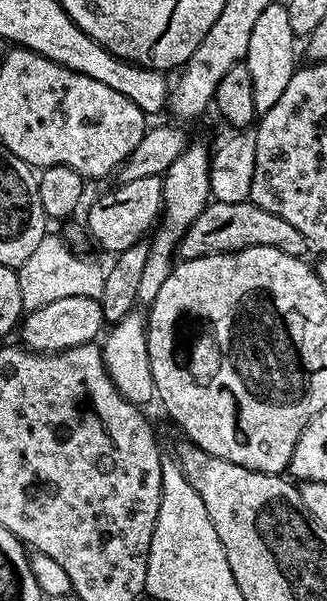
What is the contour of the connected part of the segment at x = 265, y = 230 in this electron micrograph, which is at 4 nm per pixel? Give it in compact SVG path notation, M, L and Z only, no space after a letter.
M207 202L206 207L188 225L184 237L178 243L176 255L179 260L208 257L209 255L223 255L233 251L243 251L249 247L271 247L280 249L280 253L288 253L299 257L305 256L308 244L304 233L295 229L284 217L276 217L276 213L268 213L268 209L260 209L252 202Z

